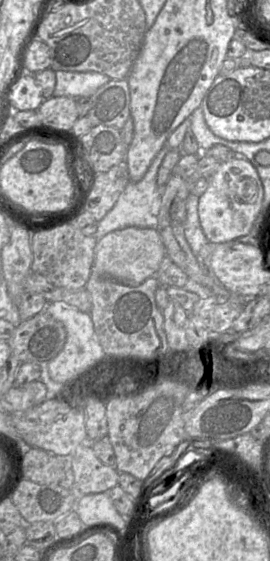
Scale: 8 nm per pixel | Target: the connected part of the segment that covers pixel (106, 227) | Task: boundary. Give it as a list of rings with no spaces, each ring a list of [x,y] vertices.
[[[166,141],[153,159],[144,177],[138,182],[130,181],[127,184],[113,208],[98,222],[97,231],[94,234],[97,241],[112,231],[127,227],[157,228],[162,196],[162,189],[157,185],[157,173],[168,151],[169,146]]]

